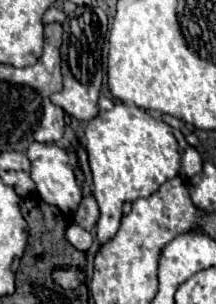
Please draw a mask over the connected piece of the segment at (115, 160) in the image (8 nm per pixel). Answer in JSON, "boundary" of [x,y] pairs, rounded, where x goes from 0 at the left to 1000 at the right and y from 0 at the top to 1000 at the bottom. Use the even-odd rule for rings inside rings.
{"boundary":[[[537,336],[500,368],[463,368],[398,408],[389,480],[417,526],[417,559],[435,579],[435,651],[463,678],[463,724],[444,743],[444,776],[463,803],[519,789],[556,743],[565,671],[630,651],[676,651],[713,638],[769,592],[796,592],[833,566],[843,507],[806,428],[685,368]]]}

